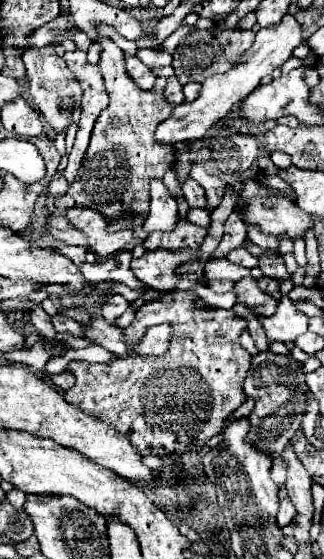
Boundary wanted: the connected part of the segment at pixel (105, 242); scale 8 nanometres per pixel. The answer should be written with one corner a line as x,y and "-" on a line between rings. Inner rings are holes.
69,208
65,210
65,216
77,230
89,236
89,248
99,256
123,250
133,240
131,230
111,232
109,220
99,216
99,212
95,212
93,208

